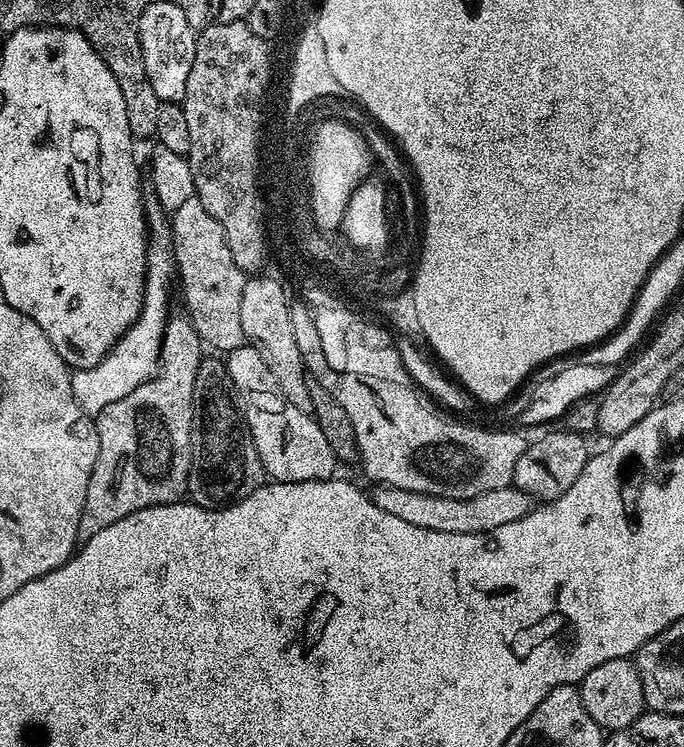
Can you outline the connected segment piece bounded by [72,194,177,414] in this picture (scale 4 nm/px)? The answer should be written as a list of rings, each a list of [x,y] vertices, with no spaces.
[[[150,194],[144,200],[144,215],[148,226],[148,269],[144,275],[144,297],[142,310],[138,318],[126,330],[121,340],[116,341],[98,362],[98,366],[77,368],[72,372],[72,393],[83,412],[95,414],[101,412],[110,402],[118,402],[130,390],[138,390],[142,382],[155,376],[160,366],[160,347],[164,331],[168,325],[170,309],[168,295],[174,288],[174,277],[177,275],[176,261],[172,258],[172,221],[155,195]]]

